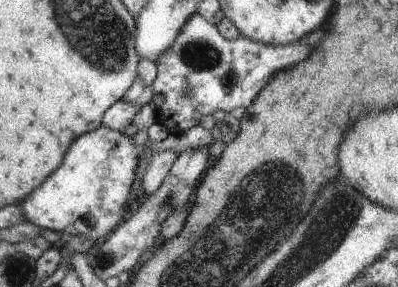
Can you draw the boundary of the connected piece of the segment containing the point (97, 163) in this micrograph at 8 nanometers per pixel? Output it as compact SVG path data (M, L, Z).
M100 125L78 136L63 154L61 164L17 205L25 223L97 241L109 236L132 211L126 205L132 190L140 151L131 136Z

